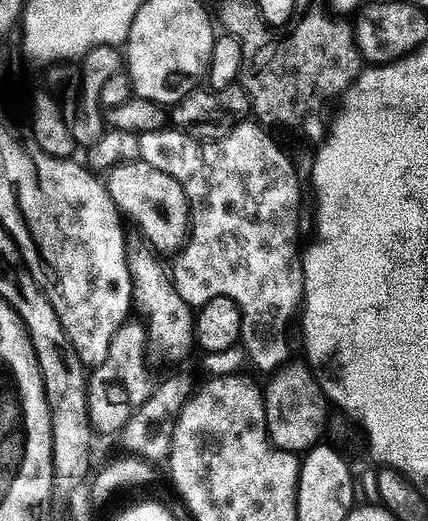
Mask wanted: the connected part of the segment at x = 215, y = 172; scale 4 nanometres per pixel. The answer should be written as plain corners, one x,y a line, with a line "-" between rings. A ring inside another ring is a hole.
243,119
227,137
219,141
200,142
195,137
190,136
189,132
182,130
181,133
180,130
173,129
173,127
138,134
139,158
144,163
156,167
156,171
164,171
164,175
172,175
172,179
176,179
184,187
186,197
190,201
190,236
177,256
173,258
173,261
175,261
174,265
172,264
174,286
180,295
180,299
184,299
184,303
188,303
191,307
200,307
204,303
208,303
208,299
216,299
217,297
227,297
238,304
238,309
242,312
241,344
244,346
247,358
252,362
252,365
254,361
256,368
266,369
265,371
277,369
291,356
290,349
286,346
286,328
289,327
290,320
293,317
295,320
296,314
304,301
300,245
298,249
298,212
302,209
302,185
298,182
298,173
294,170
289,155
270,138
270,133
271,130
263,127
257,120

